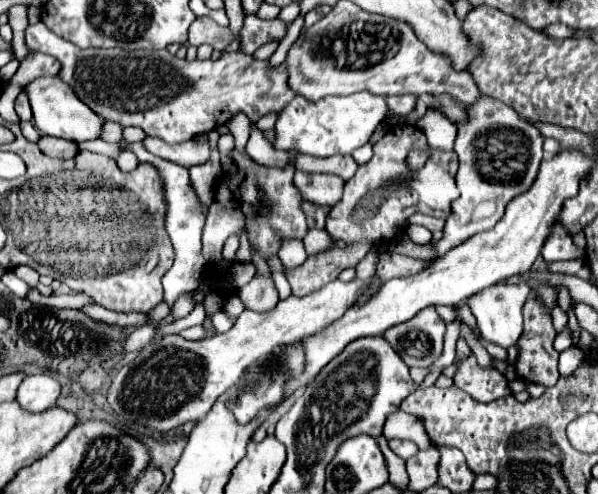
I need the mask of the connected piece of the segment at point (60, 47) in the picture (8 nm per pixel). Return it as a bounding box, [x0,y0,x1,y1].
[26,22,296,144]

